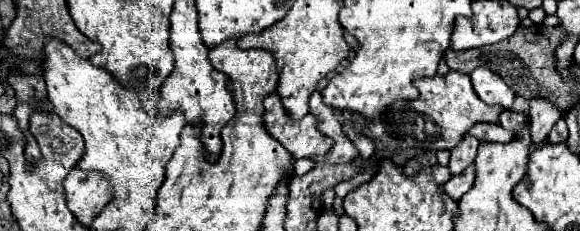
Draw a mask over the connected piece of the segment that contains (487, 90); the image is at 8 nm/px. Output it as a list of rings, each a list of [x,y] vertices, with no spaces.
[[[480,66],[470,74],[470,80],[472,80],[472,86],[474,86],[478,98],[484,100],[486,104],[500,104],[504,108],[512,106],[512,102],[514,102],[512,90],[508,90],[504,80],[496,78],[496,74],[492,74],[492,70],[484,70],[484,66]]]

